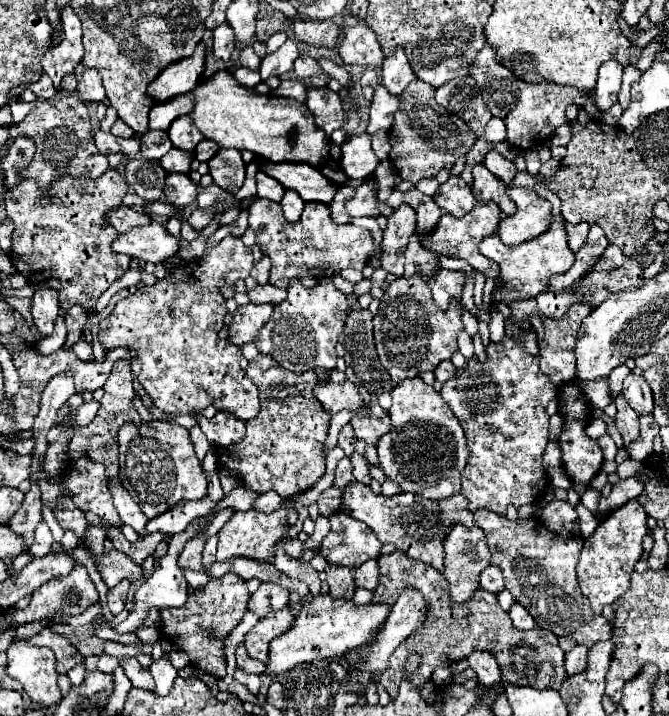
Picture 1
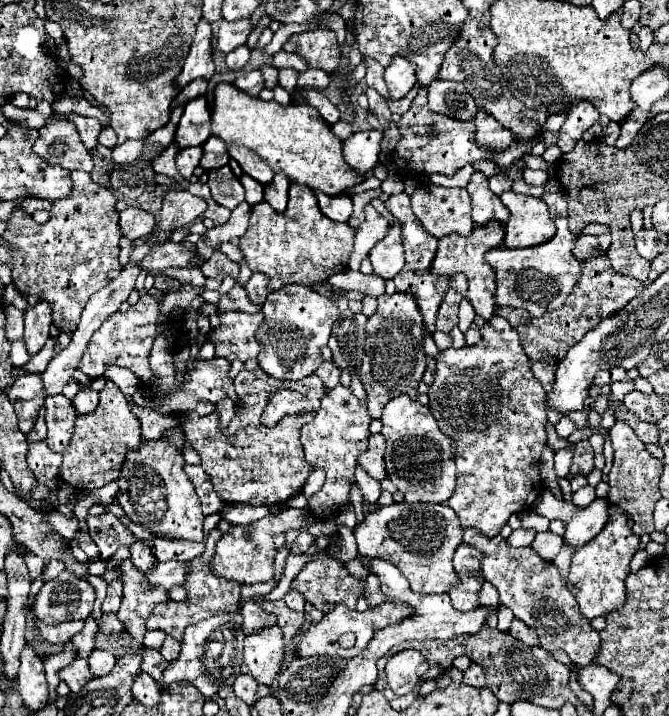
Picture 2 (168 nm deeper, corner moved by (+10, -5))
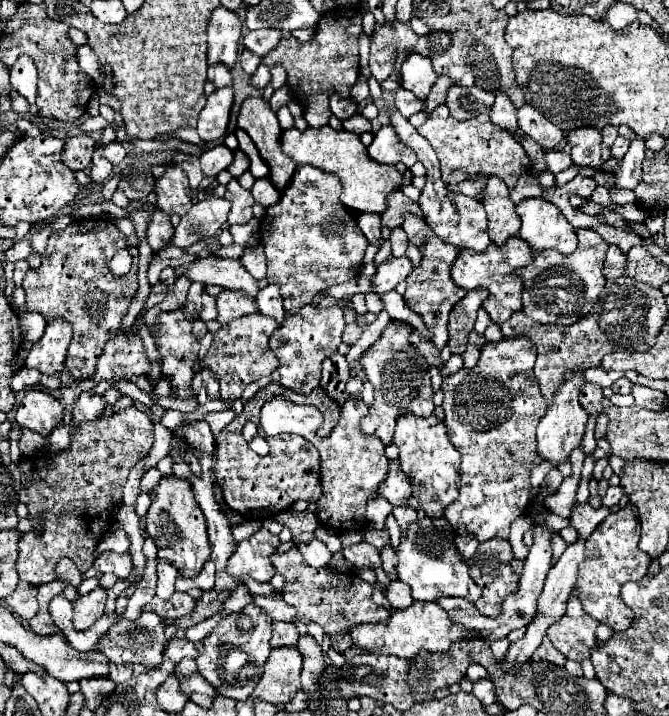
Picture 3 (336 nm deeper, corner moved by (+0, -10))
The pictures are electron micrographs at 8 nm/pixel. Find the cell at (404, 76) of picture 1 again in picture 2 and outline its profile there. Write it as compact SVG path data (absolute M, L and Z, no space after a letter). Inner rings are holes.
M396 55L392 59L392 65L386 67L386 83L390 89L390 97L392 99L402 99L416 83L416 67L412 67L412 63L408 63L408 59Z

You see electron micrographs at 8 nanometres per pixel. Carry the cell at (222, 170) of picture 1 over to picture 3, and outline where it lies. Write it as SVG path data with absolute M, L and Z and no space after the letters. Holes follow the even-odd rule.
M232 178L226 186L226 194L224 198L232 204L230 216L228 216L228 224L246 224L252 218L252 206L254 206L254 198L250 194L250 190L244 190L236 178Z

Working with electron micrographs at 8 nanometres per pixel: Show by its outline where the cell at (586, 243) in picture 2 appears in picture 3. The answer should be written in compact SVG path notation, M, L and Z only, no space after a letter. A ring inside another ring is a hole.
M610 244L608 252L606 252L606 260L604 260L604 274L608 274L608 268L612 268L612 276L618 278L624 274L624 266L626 266L626 256L620 252L620 248L616 244Z

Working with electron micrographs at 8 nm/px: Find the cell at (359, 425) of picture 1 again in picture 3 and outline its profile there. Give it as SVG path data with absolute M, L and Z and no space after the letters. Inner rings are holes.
M390 460L390 470L388 476L384 480L382 486L378 486L378 492L388 498L394 506L400 506L404 502L404 498L408 498L412 494L412 486L408 476L402 472L400 462L398 460Z

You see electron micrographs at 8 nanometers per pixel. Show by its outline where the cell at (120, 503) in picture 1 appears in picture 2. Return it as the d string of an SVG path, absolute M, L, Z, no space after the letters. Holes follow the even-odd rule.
M134 543L132 547L130 547L130 559L132 559L132 563L136 565L136 569L140 569L142 573L148 573L154 565L156 565L156 557L152 555L152 551L144 545L144 543Z

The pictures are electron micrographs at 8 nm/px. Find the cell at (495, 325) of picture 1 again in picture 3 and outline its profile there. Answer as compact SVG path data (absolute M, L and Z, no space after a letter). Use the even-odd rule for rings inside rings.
M514 236L512 240L506 240L506 244L502 244L502 246L492 242L484 252L470 252L464 248L464 250L460 250L460 254L452 266L452 280L460 288L488 288L490 294L484 300L484 310L490 314L492 322L500 326L512 316L514 310L520 310L520 306L522 306L522 300L520 300L522 282L516 280L516 276L512 272L516 268L530 264L534 254L536 252L518 236Z

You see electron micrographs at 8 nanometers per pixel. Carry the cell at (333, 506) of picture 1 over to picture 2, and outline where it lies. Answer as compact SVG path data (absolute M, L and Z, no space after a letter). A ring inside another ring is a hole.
M336 385L328 391L328 395L322 397L320 411L314 415L314 419L302 427L302 447L308 463L312 465L312 469L324 469L326 473L322 489L308 501L310 513L316 519L328 519L350 503L350 489L354 483L358 457L368 451L368 425L370 415L366 411L366 403L354 397L348 387Z

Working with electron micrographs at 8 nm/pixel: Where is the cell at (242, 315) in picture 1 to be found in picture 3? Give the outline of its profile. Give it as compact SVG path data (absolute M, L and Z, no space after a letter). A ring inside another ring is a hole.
M256 312L256 314L244 316L244 318L236 318L234 322L228 322L216 332L212 346L204 356L204 362L218 376L220 398L224 402L228 402L230 406L234 400L240 398L240 394L244 392L244 388L250 382L254 382L262 376L270 376L278 368L278 358L268 348L268 338L272 336L272 332L276 328L278 328L278 322Z

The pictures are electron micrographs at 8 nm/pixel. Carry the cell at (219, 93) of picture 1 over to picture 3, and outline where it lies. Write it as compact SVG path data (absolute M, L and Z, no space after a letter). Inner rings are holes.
M308 126L304 132L298 128L288 128L280 132L280 144L282 152L290 156L298 166L314 166L324 172L336 174L342 182L342 194L340 202L352 210L358 212L382 212L386 208L386 196L400 188L402 172L398 172L394 166L384 166L384 164L374 164L366 156L366 146L360 142L358 134L348 132L348 130L334 130L330 126L322 128L312 128Z

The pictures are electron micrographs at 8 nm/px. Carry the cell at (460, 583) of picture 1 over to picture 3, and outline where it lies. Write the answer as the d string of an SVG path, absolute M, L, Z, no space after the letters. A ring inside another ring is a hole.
M492 540L492 554L476 554L468 560L470 576L480 586L482 596L476 600L476 608L484 616L498 616L502 598L518 586L518 578L510 570L512 550L508 540Z

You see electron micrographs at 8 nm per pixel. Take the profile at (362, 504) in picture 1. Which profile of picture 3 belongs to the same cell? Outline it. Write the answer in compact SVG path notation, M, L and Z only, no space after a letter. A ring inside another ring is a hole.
M424 516L422 520L412 522L400 536L400 546L396 550L398 580L406 582L412 588L412 598L420 602L434 602L442 596L460 596L470 602L478 600L480 588L468 574L466 562L460 558L456 548L456 534L448 520Z

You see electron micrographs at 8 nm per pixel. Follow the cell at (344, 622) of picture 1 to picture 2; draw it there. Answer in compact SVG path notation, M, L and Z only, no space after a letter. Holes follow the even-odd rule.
M388 601L382 603L378 607L370 607L368 611L360 613L360 611L350 611L346 605L336 605L328 615L324 615L324 619L320 623L310 623L308 629L302 633L300 639L300 657L312 657L312 655L326 655L326 657L354 657L360 651L364 651L364 647L368 647L370 639L374 637L376 631L400 623L406 617L412 617L412 607L408 603L400 603L400 601Z

